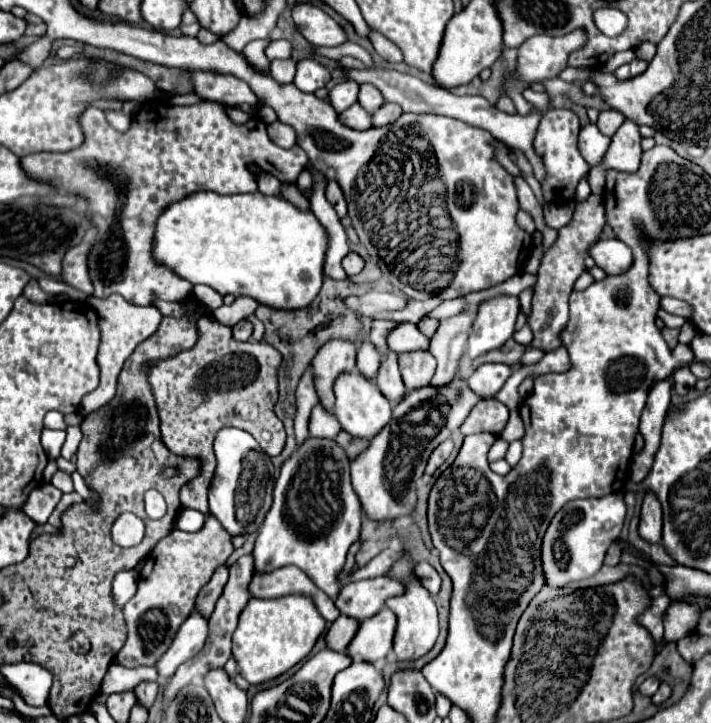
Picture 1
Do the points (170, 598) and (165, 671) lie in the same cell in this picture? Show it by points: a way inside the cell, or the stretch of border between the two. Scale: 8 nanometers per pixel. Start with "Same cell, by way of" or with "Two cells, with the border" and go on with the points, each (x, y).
Two cells, with the border (156, 668), (158, 660), (170, 649), (180, 626), (190, 617), (190, 614), (195, 609)

